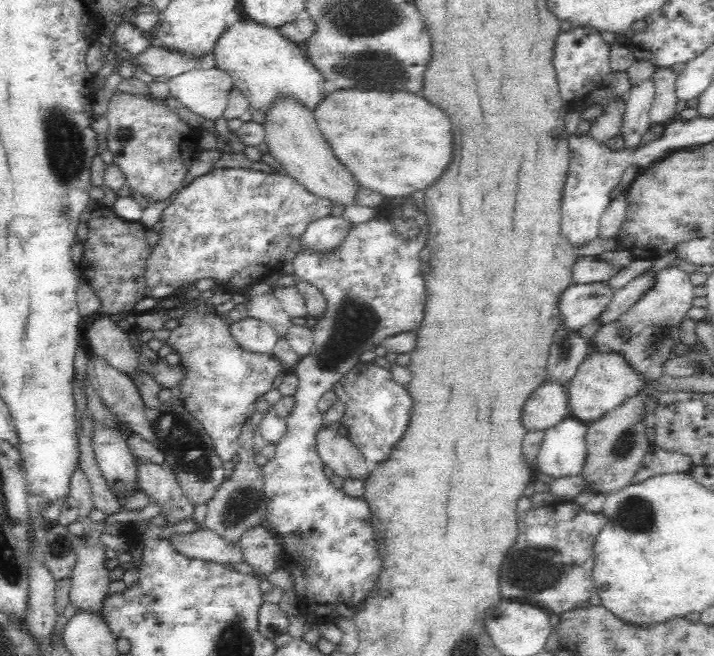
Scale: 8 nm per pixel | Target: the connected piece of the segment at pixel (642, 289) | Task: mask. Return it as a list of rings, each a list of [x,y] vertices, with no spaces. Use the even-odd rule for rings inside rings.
[[[648,268],[642,270],[640,274],[632,278],[625,286],[616,289],[614,298],[610,306],[600,314],[602,323],[610,323],[618,320],[620,316],[626,313],[638,300],[642,300],[658,282],[659,269]]]

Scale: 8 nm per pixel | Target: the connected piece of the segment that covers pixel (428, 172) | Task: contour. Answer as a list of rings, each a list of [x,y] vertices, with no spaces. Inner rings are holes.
[[[359,88],[340,89],[327,93],[313,108],[318,128],[330,143],[334,156],[352,174],[356,185],[365,186],[378,192],[383,198],[394,199],[404,194],[425,190],[429,184],[442,174],[450,160],[450,120],[424,96],[408,90],[382,90]]]

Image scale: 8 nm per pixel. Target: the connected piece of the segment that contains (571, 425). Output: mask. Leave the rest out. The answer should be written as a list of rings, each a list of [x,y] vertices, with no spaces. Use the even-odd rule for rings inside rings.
[[[569,416],[542,431],[535,470],[551,477],[579,475],[586,460],[588,422]]]

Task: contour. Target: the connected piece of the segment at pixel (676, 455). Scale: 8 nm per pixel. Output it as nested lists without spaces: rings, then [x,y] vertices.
[[[654,446],[644,456],[642,466],[632,481],[641,481],[654,474],[666,474],[666,472],[690,472],[694,466],[692,454],[687,454],[683,450]]]

